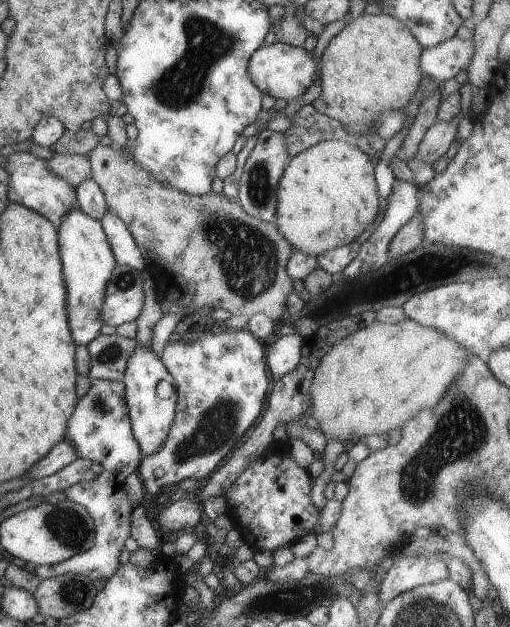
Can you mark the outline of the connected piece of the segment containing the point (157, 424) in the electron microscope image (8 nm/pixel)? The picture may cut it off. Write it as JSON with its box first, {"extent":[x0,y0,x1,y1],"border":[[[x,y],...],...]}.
{"extent":[124,344,177,455],"border":[[[136,344],[128,359],[124,378],[125,397],[131,429],[142,455],[154,454],[167,437],[172,424],[177,394],[174,381],[151,348]]]}

